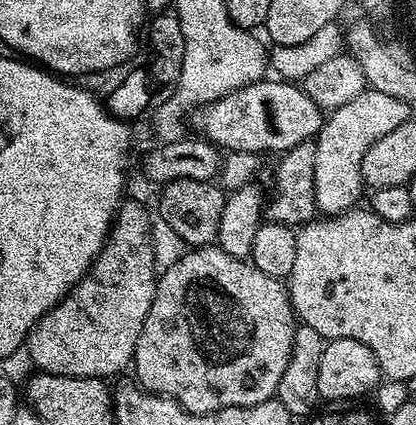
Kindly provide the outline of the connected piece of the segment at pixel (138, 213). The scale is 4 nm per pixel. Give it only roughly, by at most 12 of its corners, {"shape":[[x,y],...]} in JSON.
{"shape":[[120,204],[91,272],[31,328],[39,373],[132,364],[157,270],[153,217]]}

